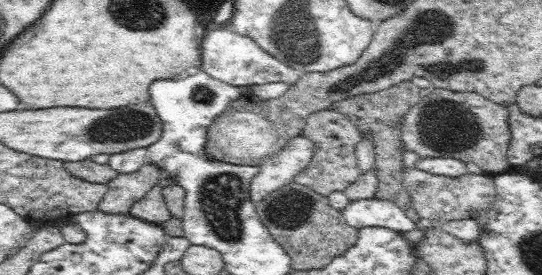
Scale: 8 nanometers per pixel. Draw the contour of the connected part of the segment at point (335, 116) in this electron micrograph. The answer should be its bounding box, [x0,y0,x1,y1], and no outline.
[294,110,361,196]

